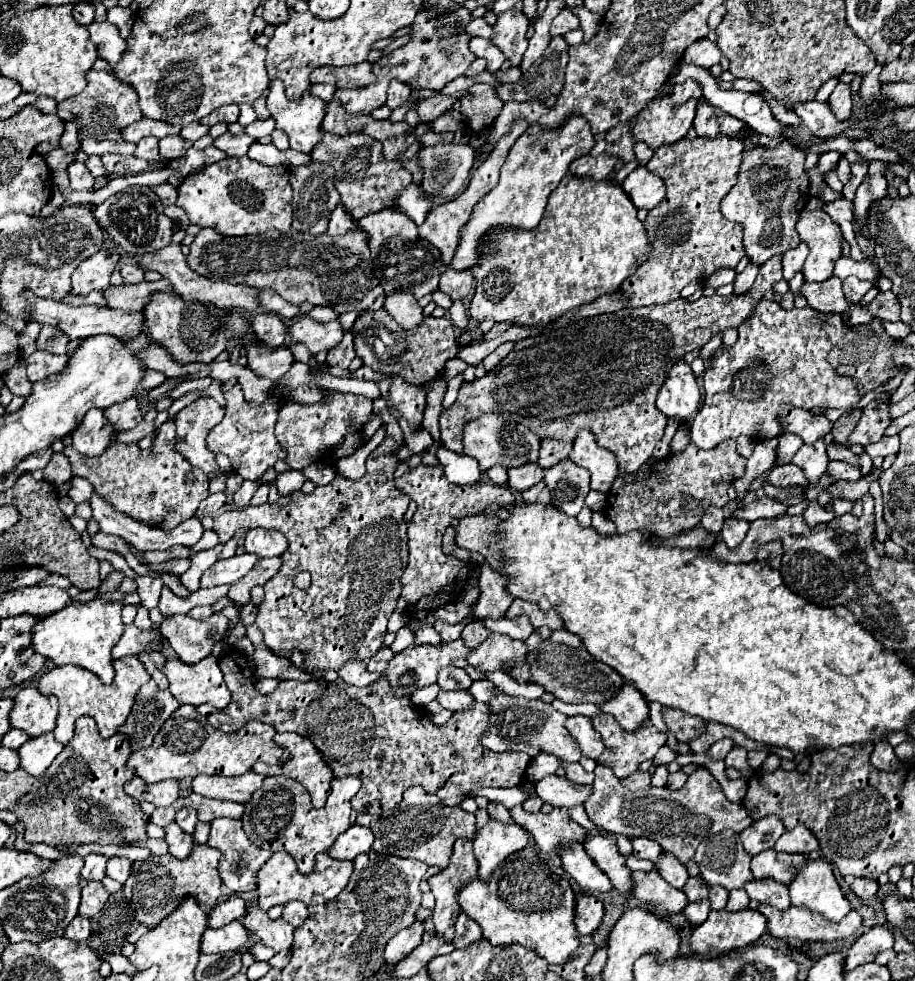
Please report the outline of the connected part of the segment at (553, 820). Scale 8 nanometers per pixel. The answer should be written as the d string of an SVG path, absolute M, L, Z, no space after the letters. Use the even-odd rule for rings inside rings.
M515 805L513 809L509 809L509 813L515 823L529 829L537 847L545 853L557 851L559 847L563 847L571 841L581 843L587 833L581 825L577 825L575 821L569 819L565 809L555 807L551 813L541 813L541 811L527 813L525 809L521 809L521 805Z

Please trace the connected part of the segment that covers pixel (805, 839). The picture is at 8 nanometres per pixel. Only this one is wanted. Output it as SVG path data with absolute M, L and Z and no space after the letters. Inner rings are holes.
M795 827L793 831L785 831L779 841L775 843L777 851L789 851L789 853L803 853L809 855L819 849L817 837L807 827Z

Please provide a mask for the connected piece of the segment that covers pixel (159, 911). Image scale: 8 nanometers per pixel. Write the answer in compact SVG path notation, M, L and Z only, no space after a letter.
M193 845L193 855L187 859L175 859L173 855L151 855L145 861L135 861L135 871L129 875L121 891L113 893L105 909L91 919L91 937L89 941L95 945L103 945L103 949L117 951L125 945L125 937L129 929L137 925L157 925L163 917L167 917L181 901L187 897L195 897L201 905L213 907L221 895L221 877L217 871L219 851L209 845Z

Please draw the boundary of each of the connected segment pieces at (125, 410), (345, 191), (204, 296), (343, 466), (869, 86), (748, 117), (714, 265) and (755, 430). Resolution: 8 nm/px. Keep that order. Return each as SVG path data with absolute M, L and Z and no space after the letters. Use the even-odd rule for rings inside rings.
M127 397L125 401L119 401L119 405L111 405L109 409L105 409L105 417L113 425L113 429L119 429L119 431L133 429L143 421L139 403L135 397Z
M327 133L319 141L317 149L313 149L311 159L321 163L333 163L335 187L341 195L341 205L345 213L349 213L355 221L359 221L369 211L395 207L397 193L401 193L401 189L413 183L411 173L405 167L401 167L397 161L385 161L381 143L365 133L349 133L347 137Z
M169 245L157 253L147 253L147 255L139 255L139 265L143 269L151 269L161 273L165 279L169 279L173 283L173 289L177 295L181 295L185 301L197 301L197 303L205 303L205 305L215 305L221 309L247 309L247 311L255 311L257 305L257 289L253 287L245 287L245 285L233 285L229 281L211 281L195 271L189 269L185 255L181 253L181 245Z
M381 427L381 429L379 429L361 449L357 449L351 457L339 459L337 465L335 465L337 473L343 475L345 479L351 479L351 481L361 479L361 477L365 475L365 461L367 461L367 457L371 455L371 451L375 451L375 449L381 445L381 441L385 439L385 435L387 435L387 431L385 431L385 427Z
M877 65L873 71L869 71L867 75L863 75L863 85L861 85L861 97L865 103L873 101L877 95L879 95L879 73L881 73L881 65Z
M679 63L673 73L671 73L671 83L681 83L685 79L693 79L697 77L697 81L701 83L701 89L703 89L703 97L713 103L717 109L725 111L727 115L733 115L737 119L741 119L749 129L753 129L755 133L761 133L761 135L769 135L769 137L781 137L783 135L783 125L773 117L767 101L761 97L761 95L755 95L755 93L743 93L743 91L721 91L715 83L715 79L709 75L707 69L703 67L695 67L695 65L689 65L689 63Z
M719 135L715 139L703 139L703 137L681 139L681 141L675 141L673 145L663 145L655 149L653 159L647 163L647 169L665 181L667 195L657 207L649 211L643 223L647 237L649 237L649 247L651 247L647 261L639 265L635 273L621 283L619 291L623 291L629 297L627 307L649 307L649 305L661 305L661 303L675 301L679 299L681 289L689 281L703 281L717 269L737 267L739 259L745 255L743 241L741 241L743 229L735 221L729 221L721 215L719 203L737 181L743 153L745 153L743 141L731 139L725 135Z
M761 299L759 305L757 305L757 309L753 311L753 315L749 315L749 319L745 319L745 323L739 325L739 339L737 339L737 343L735 343L733 347L723 347L723 349L719 349L719 351L715 351L715 355L709 359L709 367L707 367L705 373L703 373L703 379L705 379L705 401L703 401L703 407L697 411L693 423L691 423L691 441L693 441L697 447L701 447L701 449L711 449L711 447L719 445L721 441L725 441L725 439L737 439L739 435L747 435L747 437L751 437L751 439L755 439L755 441L773 439L773 437L777 437L777 435L781 433L781 425L779 425L779 419L777 419L777 409L779 409L781 403L793 403L795 407L801 407L801 409L813 409L813 407L851 409L851 407L855 407L855 405L859 403L859 399L861 399L859 391L855 389L855 381L849 379L849 377L839 377L839 375L831 369L831 365L827 363L827 353L845 337L845 333L847 333L849 329L851 329L851 327L843 325L843 315L839 315L839 313L819 313L819 311L815 311L815 309L811 309L811 307L805 307L805 309L793 307L791 311L785 311L785 309L781 309L779 303Z

